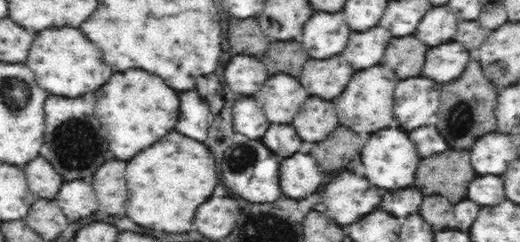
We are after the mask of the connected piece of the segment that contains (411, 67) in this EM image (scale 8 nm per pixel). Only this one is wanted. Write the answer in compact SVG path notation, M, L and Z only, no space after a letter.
M402 37L402 39L392 39L390 45L386 47L386 55L382 59L384 66L392 67L400 79L406 77L418 77L422 73L424 61L426 61L426 51L428 47L416 39L416 37Z

